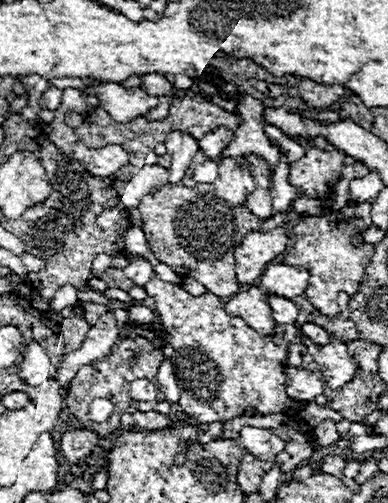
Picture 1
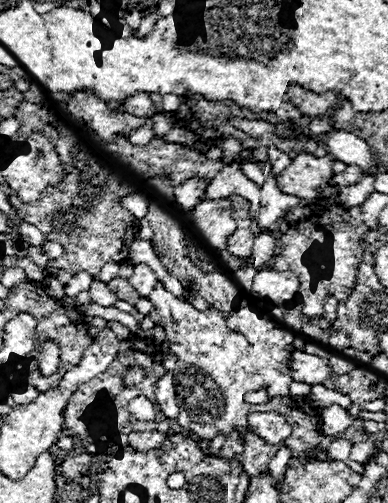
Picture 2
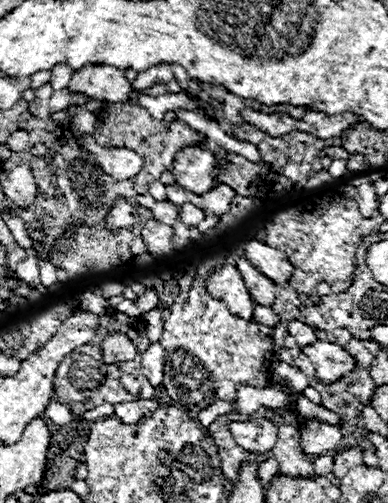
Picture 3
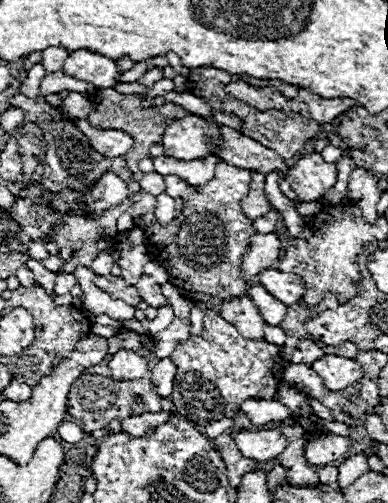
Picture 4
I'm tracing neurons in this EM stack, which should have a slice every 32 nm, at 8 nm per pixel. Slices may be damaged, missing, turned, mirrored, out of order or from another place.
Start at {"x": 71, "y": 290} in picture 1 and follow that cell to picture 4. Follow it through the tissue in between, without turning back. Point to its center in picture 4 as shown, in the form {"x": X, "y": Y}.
{"x": 64, "y": 283}

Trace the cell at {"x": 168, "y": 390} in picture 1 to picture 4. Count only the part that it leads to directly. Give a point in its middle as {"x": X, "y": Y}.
{"x": 163, "y": 375}

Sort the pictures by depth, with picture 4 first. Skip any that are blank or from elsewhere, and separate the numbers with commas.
4, 3, 2, 1

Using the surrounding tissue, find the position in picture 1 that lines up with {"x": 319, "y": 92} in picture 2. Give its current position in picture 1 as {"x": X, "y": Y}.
{"x": 329, "y": 86}

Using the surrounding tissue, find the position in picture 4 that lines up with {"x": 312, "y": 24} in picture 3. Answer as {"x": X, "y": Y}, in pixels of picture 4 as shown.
{"x": 304, "y": 8}

